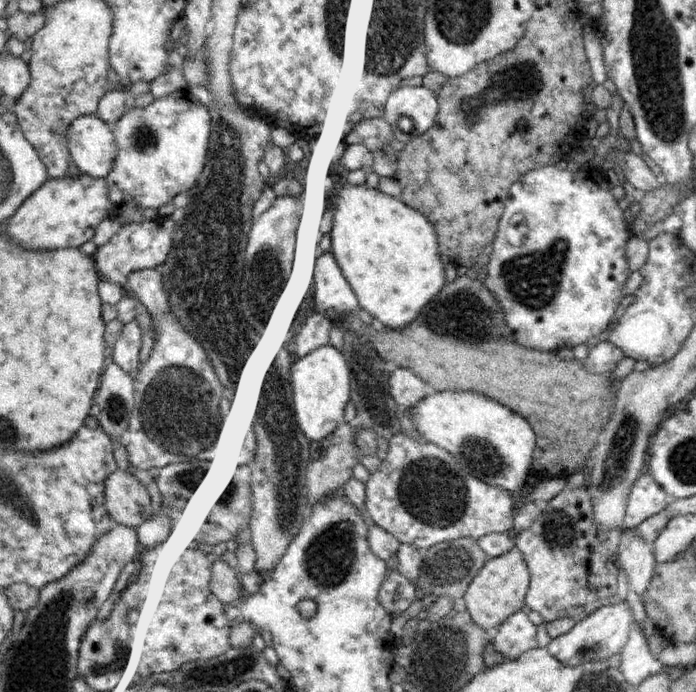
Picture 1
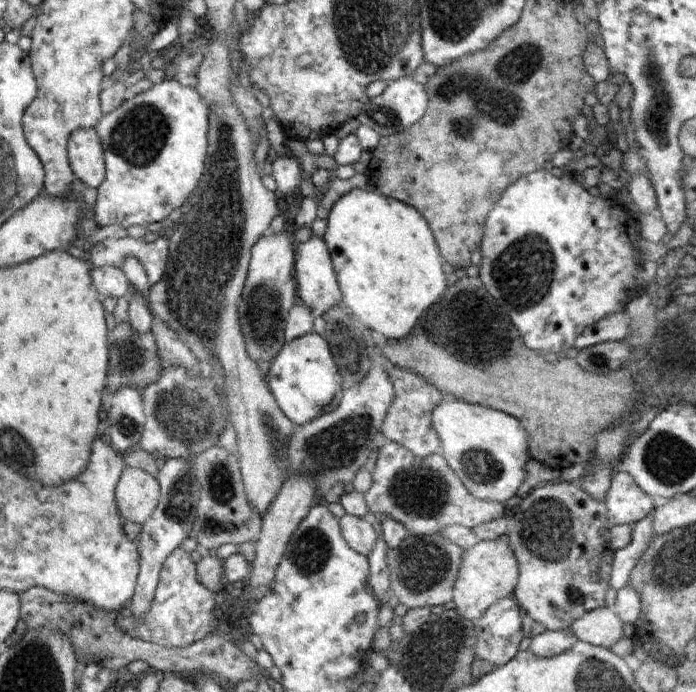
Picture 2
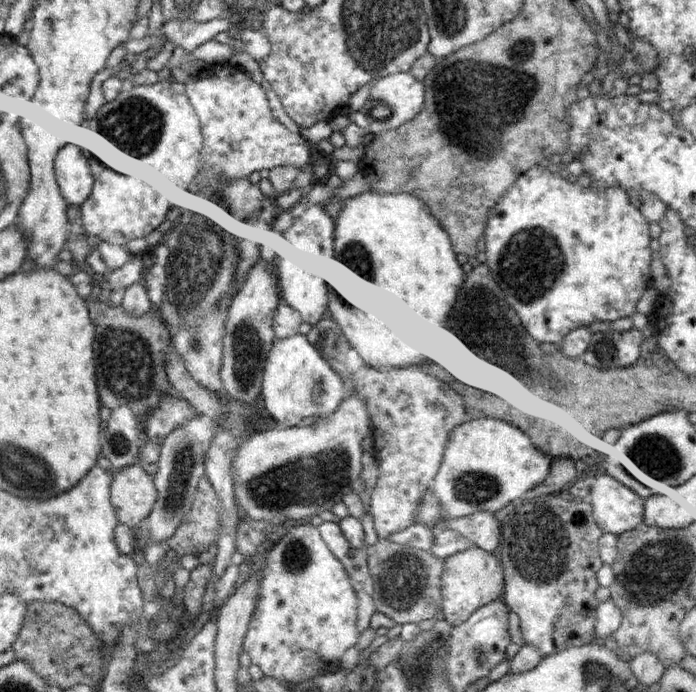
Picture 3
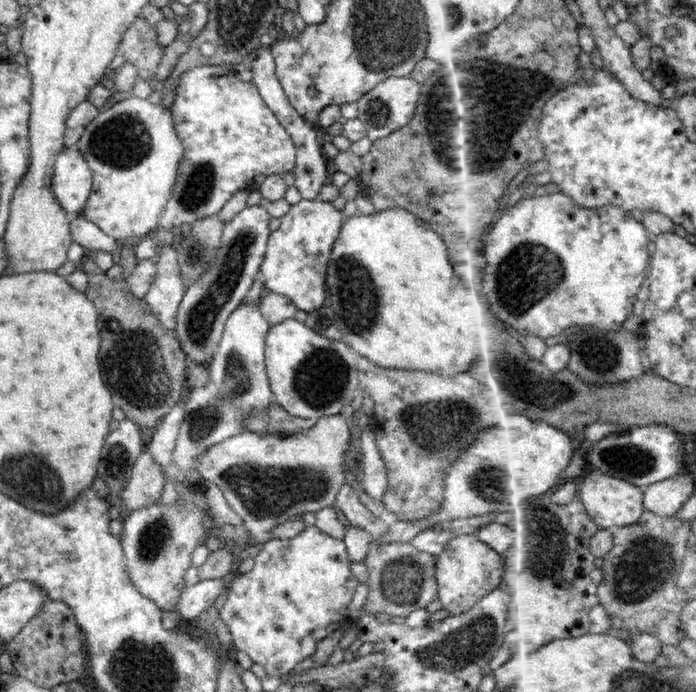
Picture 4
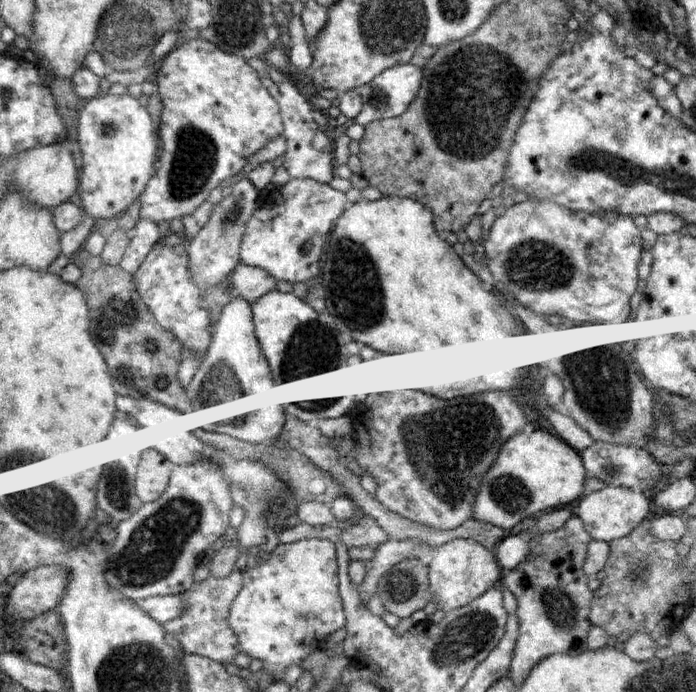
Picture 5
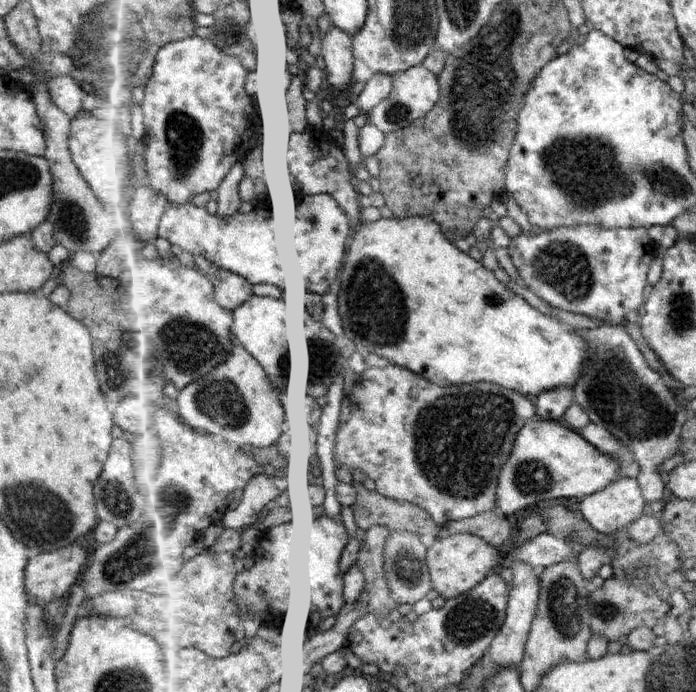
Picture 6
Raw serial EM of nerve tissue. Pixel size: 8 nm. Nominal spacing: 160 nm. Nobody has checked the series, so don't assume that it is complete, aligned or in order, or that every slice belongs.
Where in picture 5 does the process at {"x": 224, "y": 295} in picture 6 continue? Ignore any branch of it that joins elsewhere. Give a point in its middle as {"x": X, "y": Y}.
{"x": 254, "y": 284}

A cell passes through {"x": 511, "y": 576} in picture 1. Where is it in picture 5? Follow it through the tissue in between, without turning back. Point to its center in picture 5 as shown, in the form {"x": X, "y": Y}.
{"x": 462, "y": 571}

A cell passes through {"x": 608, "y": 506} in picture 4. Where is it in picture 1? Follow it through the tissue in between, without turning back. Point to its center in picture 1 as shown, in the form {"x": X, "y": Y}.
{"x": 647, "y": 500}

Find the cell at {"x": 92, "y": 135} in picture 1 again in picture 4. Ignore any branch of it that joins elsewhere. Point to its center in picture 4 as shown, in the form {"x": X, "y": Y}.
{"x": 73, "y": 181}

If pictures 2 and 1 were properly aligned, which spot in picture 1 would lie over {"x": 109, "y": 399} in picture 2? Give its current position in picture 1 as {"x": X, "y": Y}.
{"x": 97, "y": 395}

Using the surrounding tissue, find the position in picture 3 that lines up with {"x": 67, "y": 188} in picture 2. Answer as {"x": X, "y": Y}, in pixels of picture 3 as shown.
{"x": 62, "y": 197}

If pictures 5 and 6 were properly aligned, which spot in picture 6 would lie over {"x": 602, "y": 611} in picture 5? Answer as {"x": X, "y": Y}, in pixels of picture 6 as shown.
{"x": 606, "y": 604}

